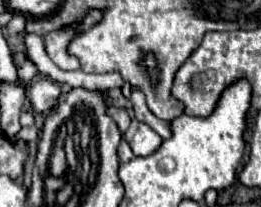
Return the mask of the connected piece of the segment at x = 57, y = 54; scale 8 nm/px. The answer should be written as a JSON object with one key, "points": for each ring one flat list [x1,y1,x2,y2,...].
{"points":[[61,29,61,31,53,31,53,33,47,33,43,37,45,41,45,47,47,47,47,55,51,57,51,61,63,69,63,71,75,71,79,69,79,63,77,59,73,59,65,47,69,45,69,39,73,39,75,31,73,29]]}

